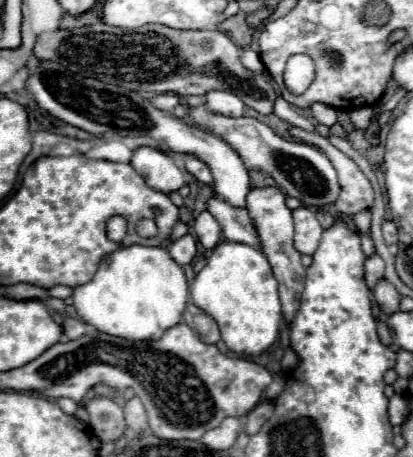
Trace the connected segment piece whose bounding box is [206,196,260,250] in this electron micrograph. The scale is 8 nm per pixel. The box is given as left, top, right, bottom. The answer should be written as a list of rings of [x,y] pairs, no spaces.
[[[216,196],[210,198],[206,206],[208,206],[208,212],[222,226],[226,240],[242,242],[242,244],[248,244],[248,246],[260,250],[260,240],[258,240],[258,234],[254,230],[254,224],[252,224],[246,208],[234,208],[226,200],[218,200]]]

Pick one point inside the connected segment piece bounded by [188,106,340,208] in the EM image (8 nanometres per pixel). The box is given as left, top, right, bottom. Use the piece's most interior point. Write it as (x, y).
(303, 171)

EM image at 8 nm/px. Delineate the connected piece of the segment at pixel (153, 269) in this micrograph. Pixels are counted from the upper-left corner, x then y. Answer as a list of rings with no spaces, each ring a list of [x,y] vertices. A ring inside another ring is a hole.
[[[128,246],[108,254],[92,282],[74,288],[72,298],[78,316],[96,330],[130,342],[148,342],[160,340],[168,328],[182,320],[188,304],[188,282],[166,248]]]

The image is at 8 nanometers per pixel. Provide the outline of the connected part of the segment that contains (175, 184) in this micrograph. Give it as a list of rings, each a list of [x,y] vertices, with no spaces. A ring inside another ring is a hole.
[[[138,148],[130,164],[146,180],[146,184],[152,190],[158,190],[162,194],[176,192],[186,184],[184,172],[174,164],[168,152],[160,152],[152,148]]]

